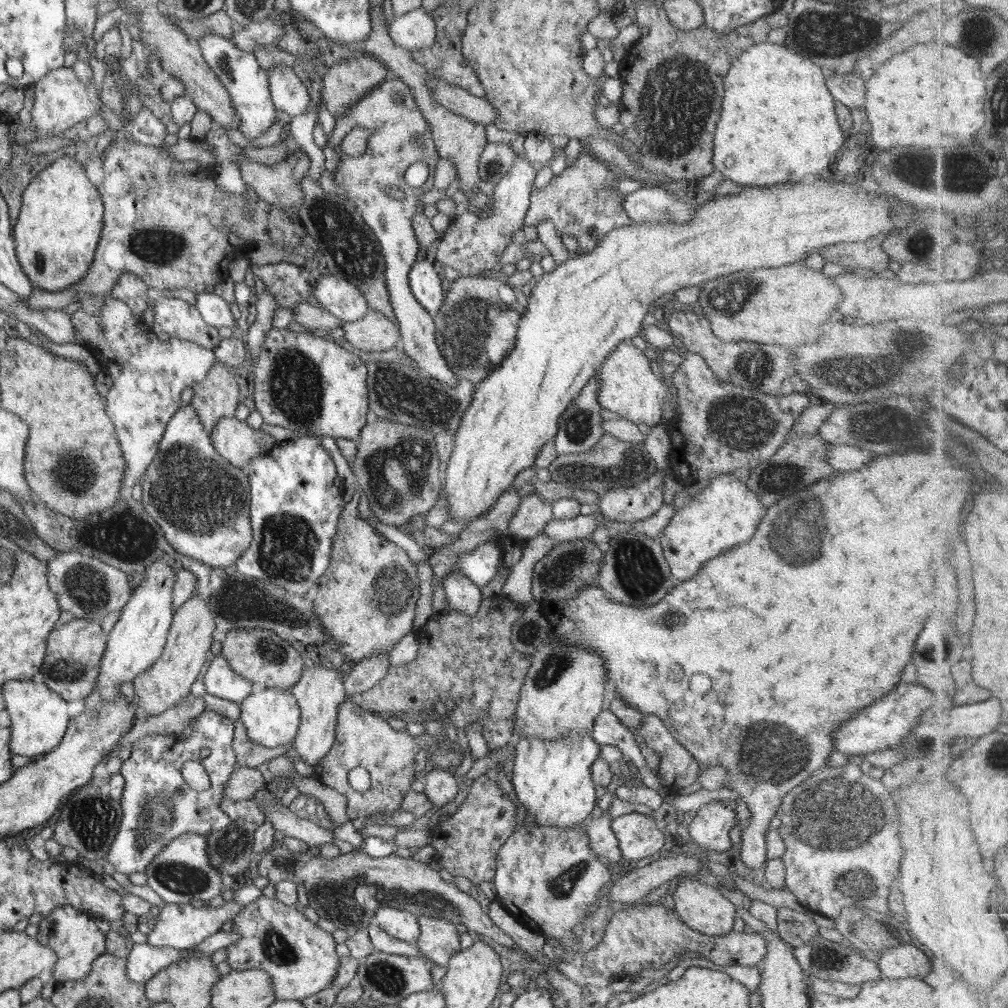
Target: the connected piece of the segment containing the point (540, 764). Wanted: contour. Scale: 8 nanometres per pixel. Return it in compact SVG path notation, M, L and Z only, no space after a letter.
M568 734L556 742L528 736L520 738L511 778L520 804L536 824L567 829L586 820L596 804L591 766L598 760L599 753L599 745L589 734Z

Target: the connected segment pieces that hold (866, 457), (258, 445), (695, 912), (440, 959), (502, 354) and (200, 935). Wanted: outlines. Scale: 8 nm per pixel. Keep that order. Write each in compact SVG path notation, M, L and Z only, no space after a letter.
M846 443L827 444L826 460L836 471L846 472L858 470L861 466L872 462L877 454Z
M236 417L221 418L210 434L214 448L231 465L244 469L252 457L267 453L278 441Z
M683 878L673 892L673 899L676 914L692 930L712 936L725 935L733 930L737 915L734 904L726 899L725 892L704 884L701 878Z
M419 915L417 921L421 930L414 942L416 948L428 962L446 967L454 953L460 950L459 932L455 923L443 918Z
M478 275L460 276L449 282L447 297L433 321L439 351L456 378L479 383L508 358L527 305L521 289L504 280Z
M234 899L228 902L214 904L196 903L166 903L157 909L158 921L150 933L147 934L148 944L152 946L167 946L176 950L187 950L200 944L205 938L218 932L226 922L232 920L242 909L240 903Z

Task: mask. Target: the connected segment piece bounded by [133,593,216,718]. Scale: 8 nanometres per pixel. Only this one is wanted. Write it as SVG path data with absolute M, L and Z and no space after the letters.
M195 593L176 610L160 658L152 668L148 668L133 681L138 711L141 715L150 718L158 716L191 692L192 684L196 682L198 674L206 664L206 654L211 648L215 629L216 624L209 602Z

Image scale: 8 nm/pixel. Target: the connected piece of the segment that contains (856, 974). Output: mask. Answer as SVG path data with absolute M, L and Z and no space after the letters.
M821 934L810 939L807 943L795 947L793 953L806 974L822 980L863 983L876 980L882 976L879 964L866 959L857 947L842 944L836 938L834 938L834 941L830 941L830 938L825 939Z

